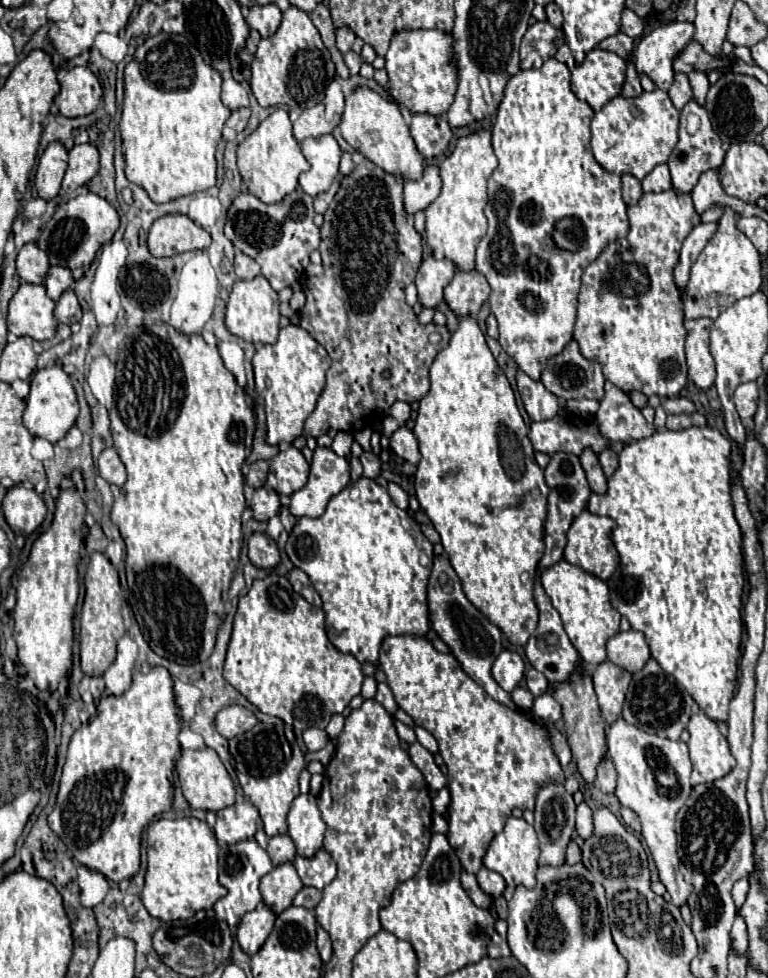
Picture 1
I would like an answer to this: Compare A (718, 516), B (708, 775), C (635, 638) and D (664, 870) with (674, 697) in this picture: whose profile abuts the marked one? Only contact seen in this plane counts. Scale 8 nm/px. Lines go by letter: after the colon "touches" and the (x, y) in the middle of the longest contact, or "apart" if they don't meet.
A: touches (675, 679)
B: touches (689, 719)
C: touches (642, 667)
D: touches (648, 732)

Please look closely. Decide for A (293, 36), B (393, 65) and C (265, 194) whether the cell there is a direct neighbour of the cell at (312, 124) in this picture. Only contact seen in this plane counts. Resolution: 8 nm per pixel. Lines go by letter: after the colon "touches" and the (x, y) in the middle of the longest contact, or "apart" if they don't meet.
A: touches (312, 105)
B: apart
C: touches (293, 134)

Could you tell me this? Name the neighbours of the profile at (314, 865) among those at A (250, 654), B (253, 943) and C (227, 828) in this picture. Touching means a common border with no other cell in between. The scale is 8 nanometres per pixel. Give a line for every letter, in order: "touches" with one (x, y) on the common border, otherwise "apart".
A: apart
B: apart
C: apart

